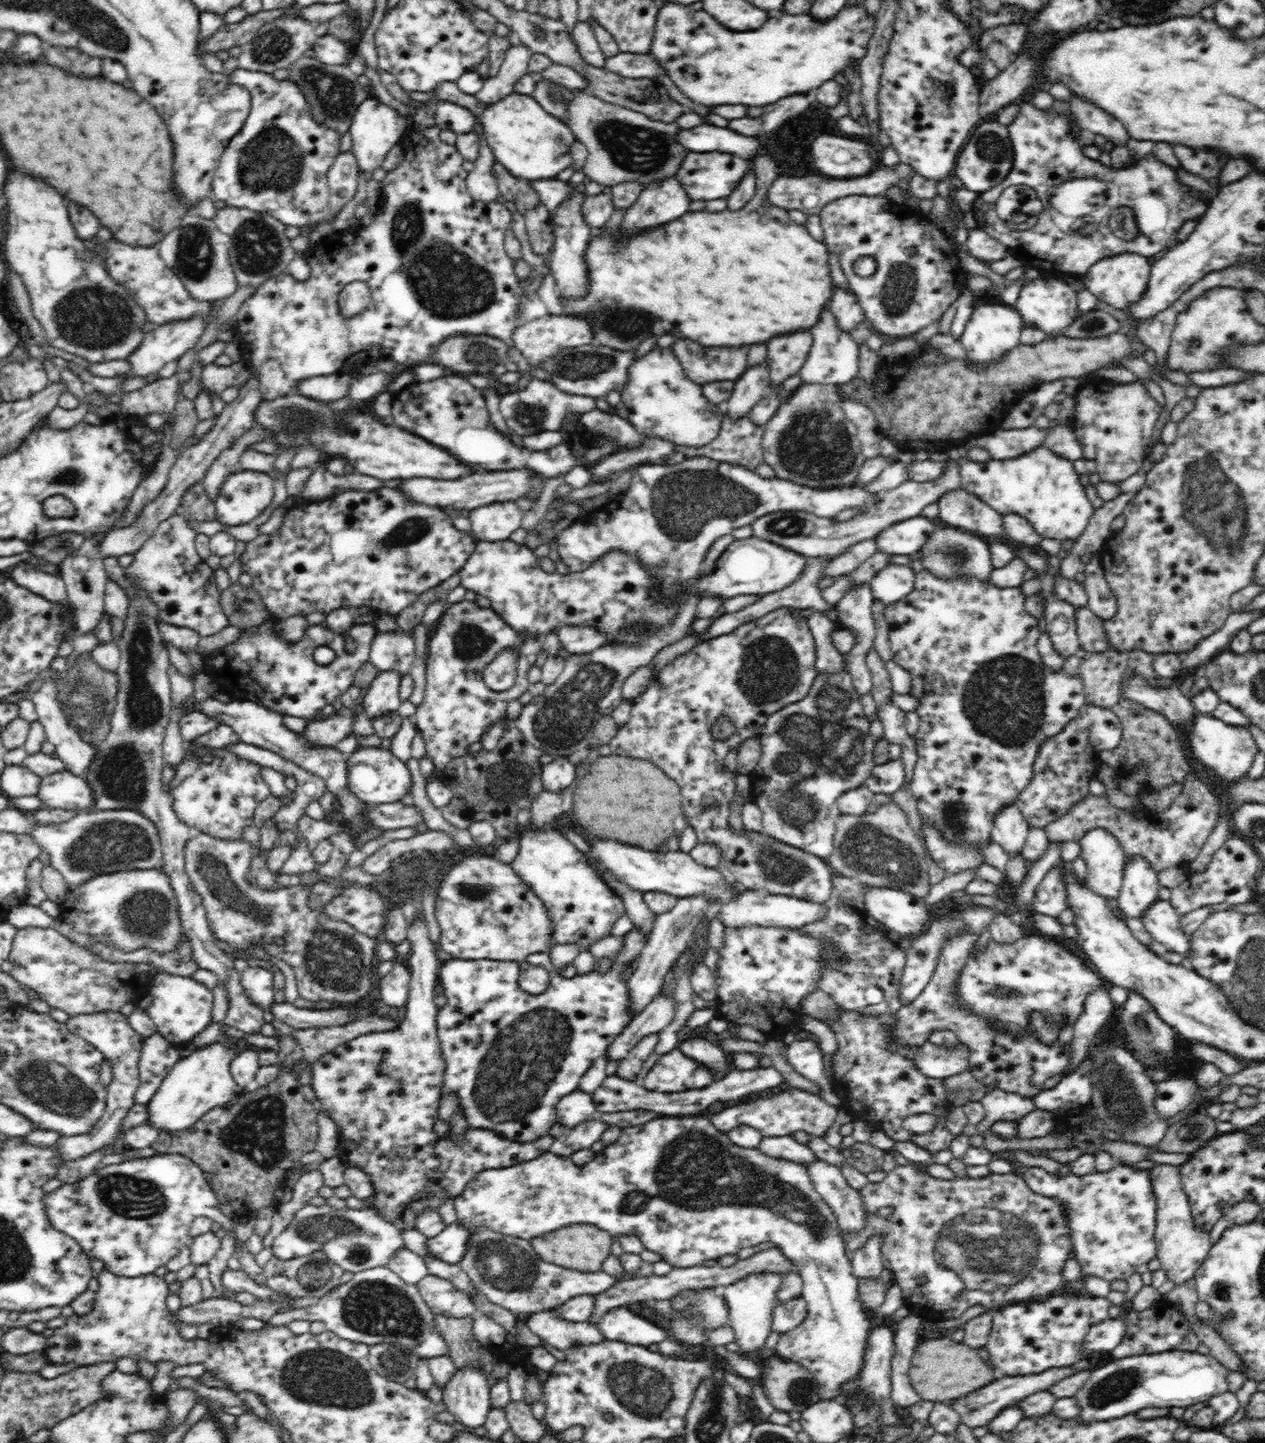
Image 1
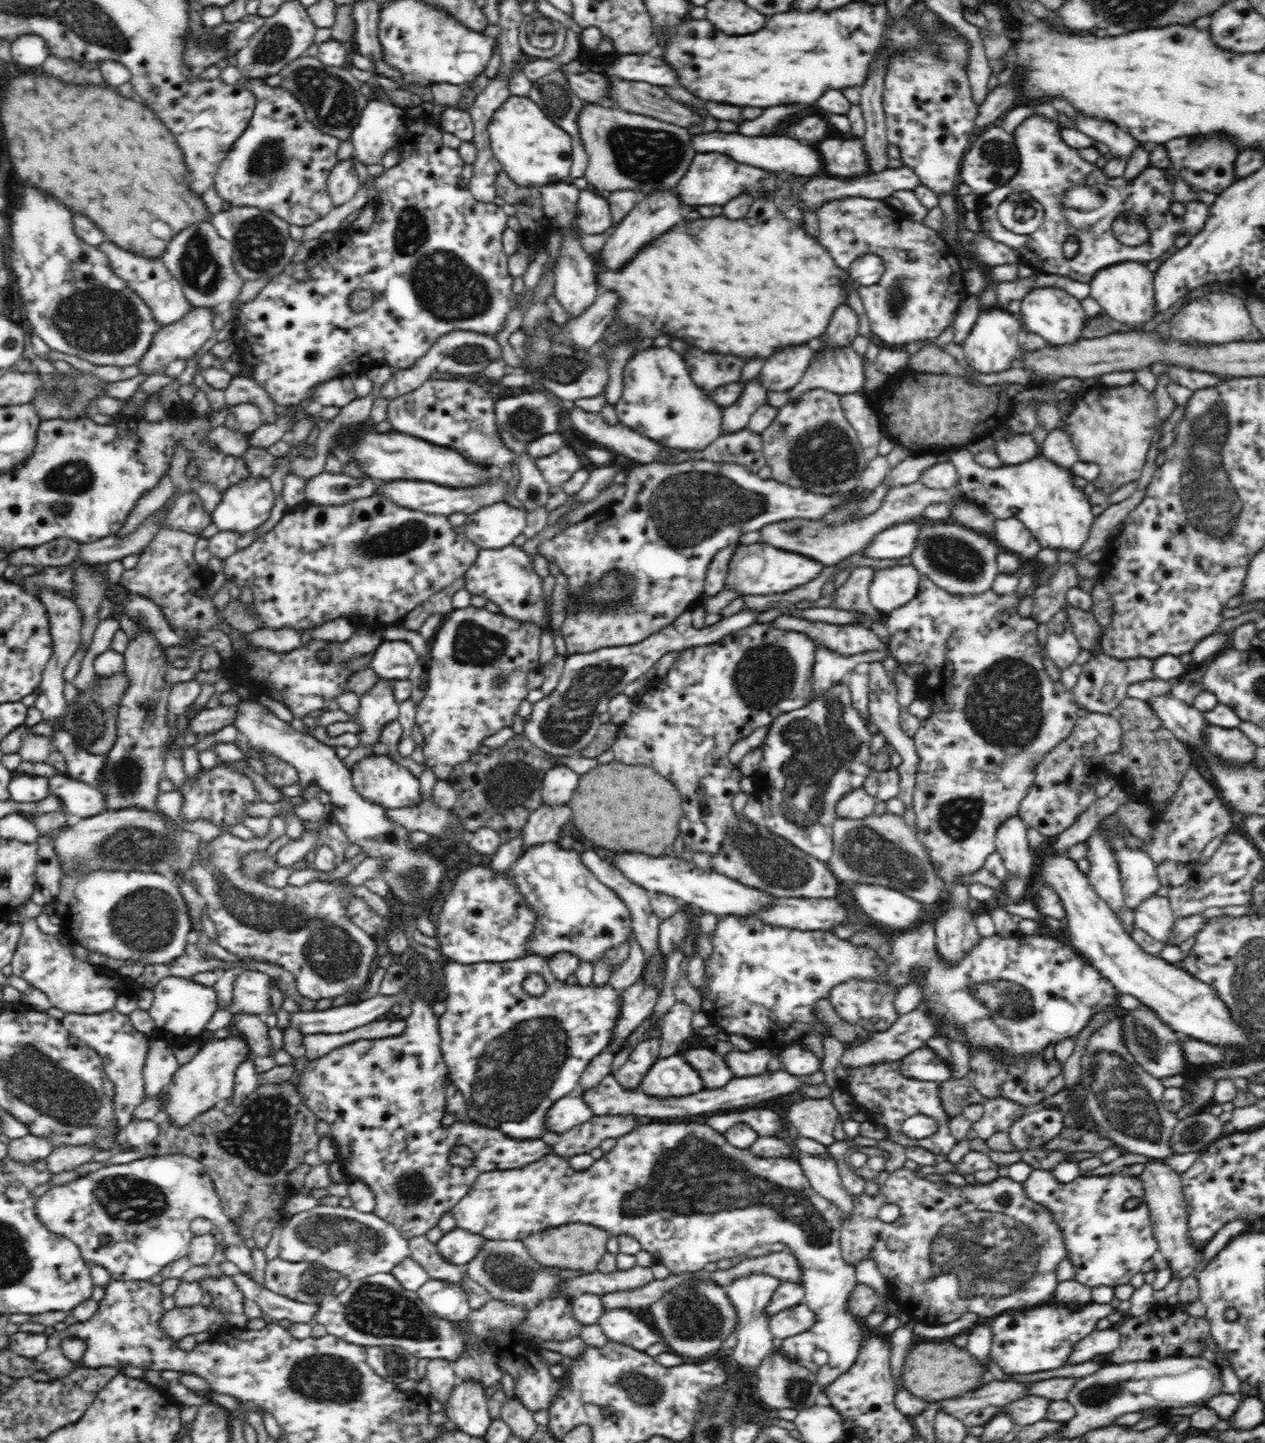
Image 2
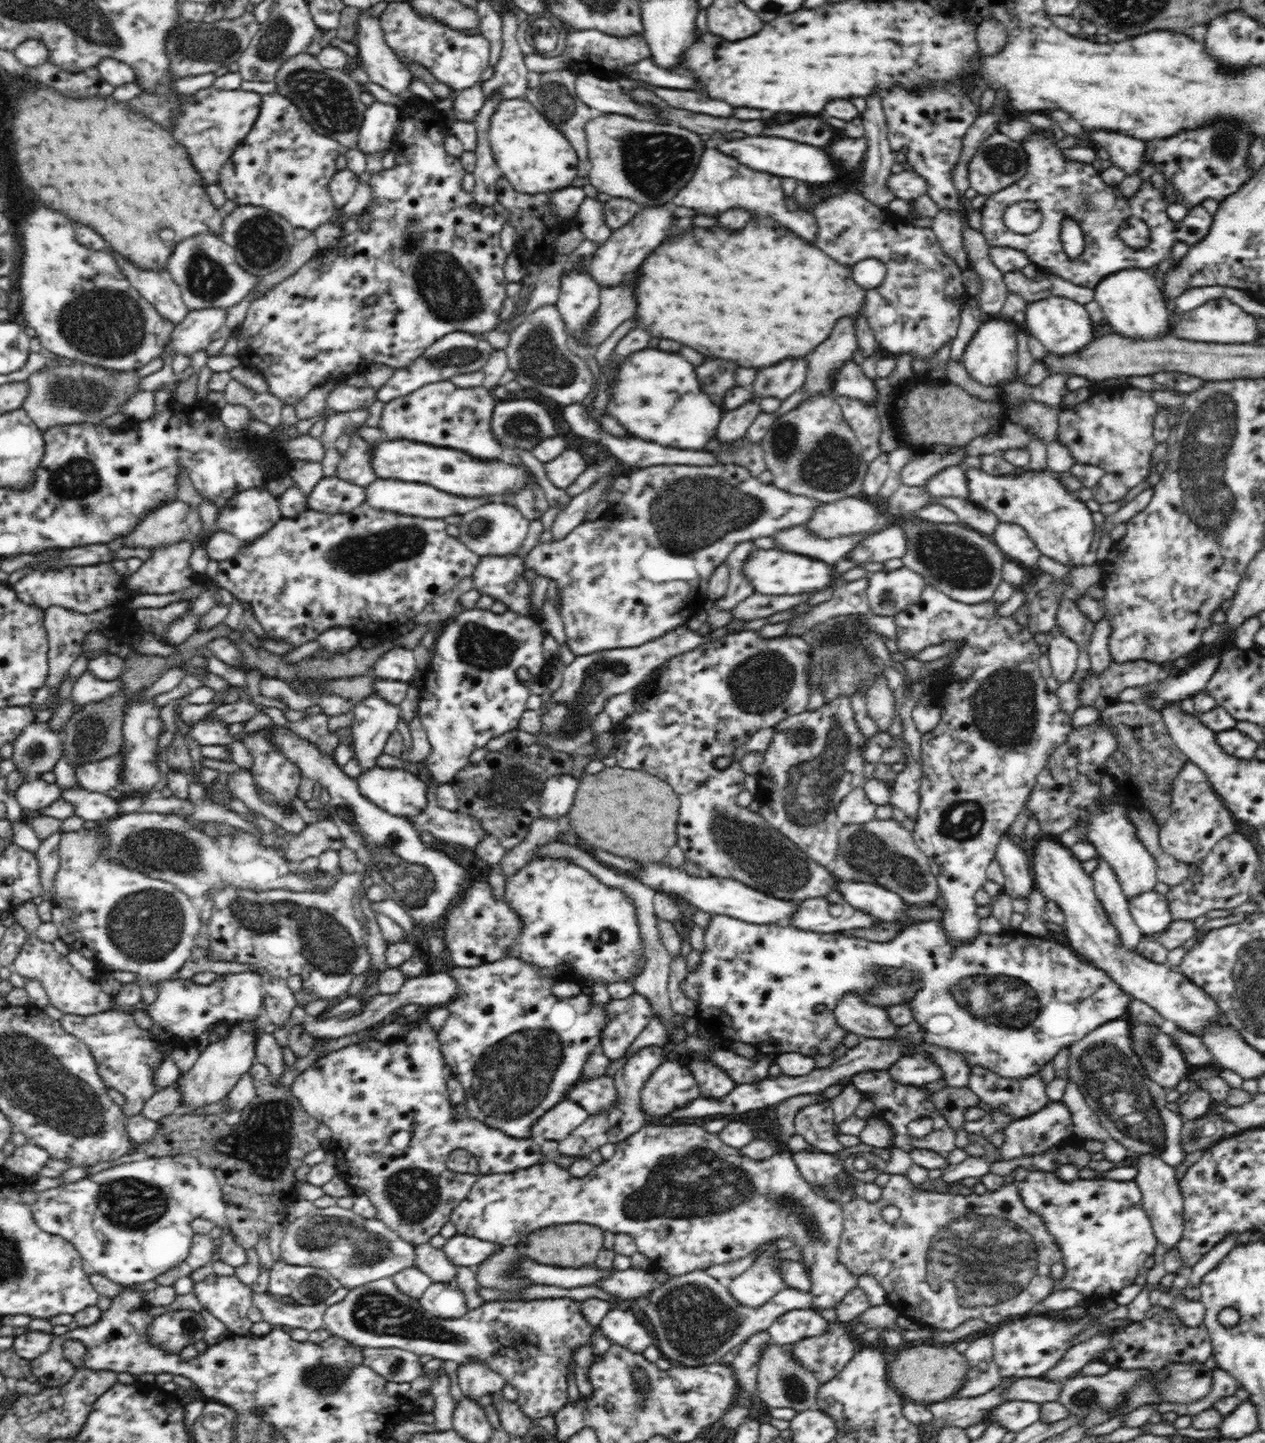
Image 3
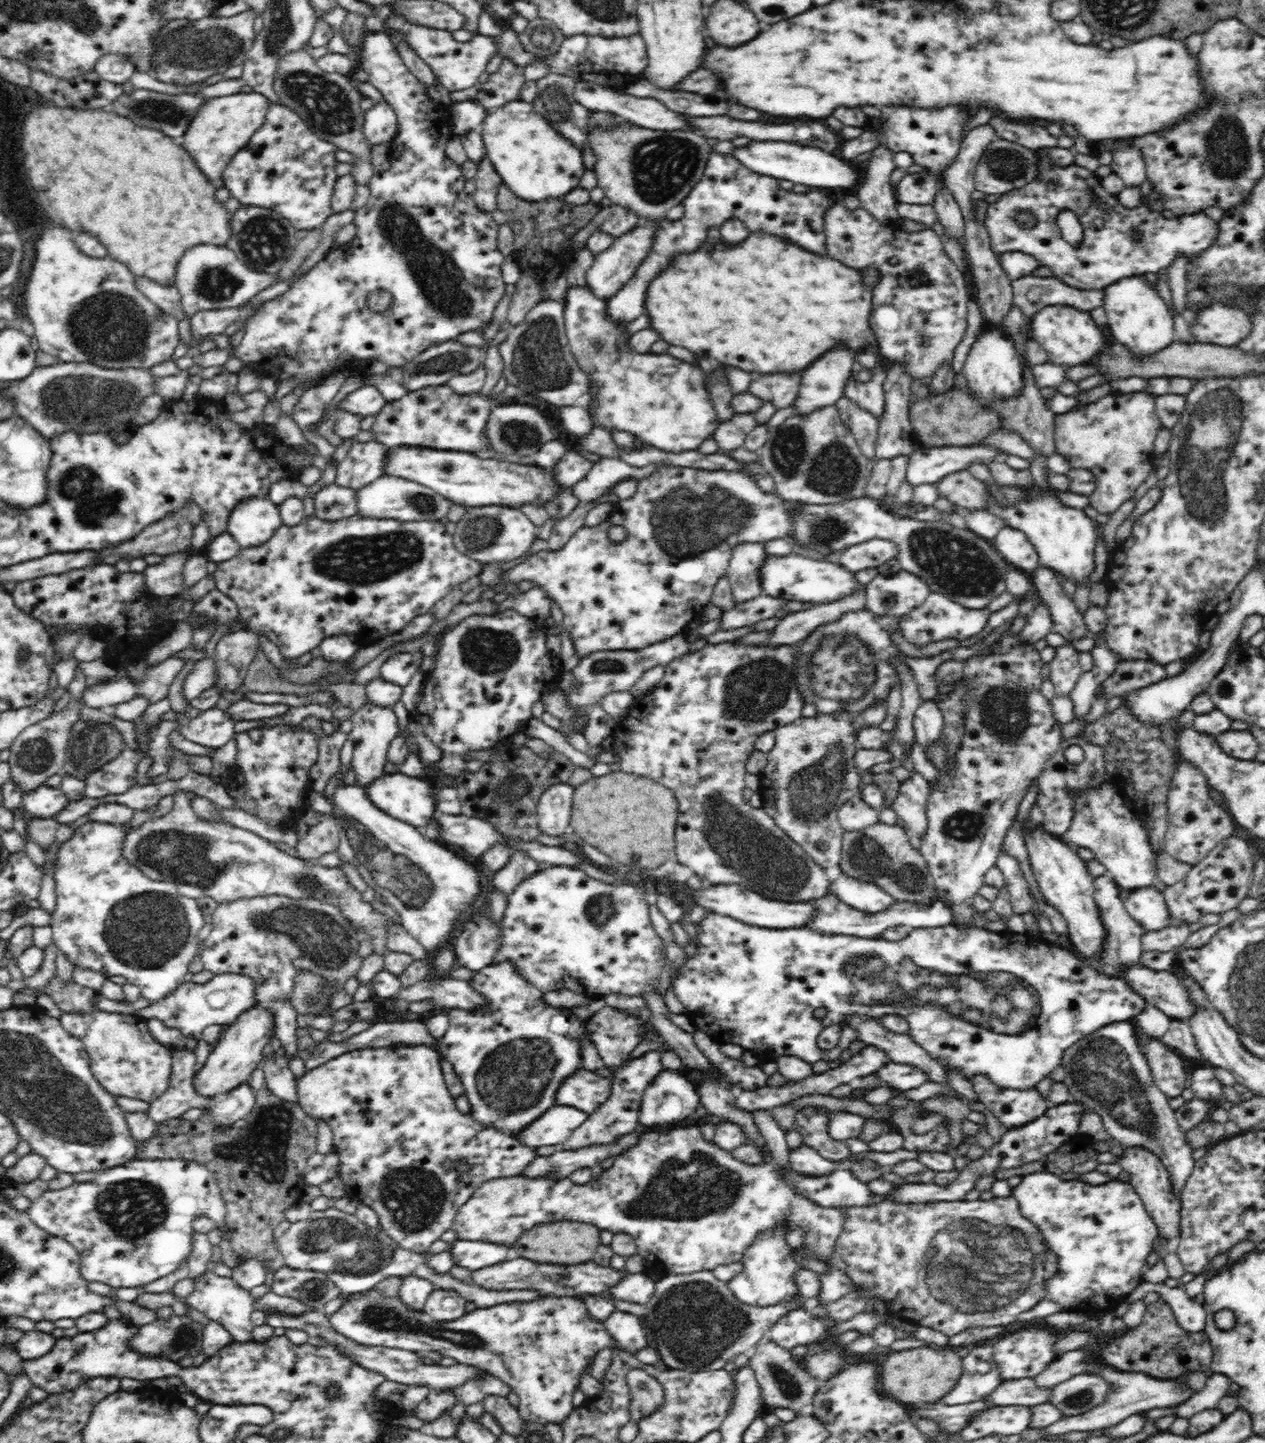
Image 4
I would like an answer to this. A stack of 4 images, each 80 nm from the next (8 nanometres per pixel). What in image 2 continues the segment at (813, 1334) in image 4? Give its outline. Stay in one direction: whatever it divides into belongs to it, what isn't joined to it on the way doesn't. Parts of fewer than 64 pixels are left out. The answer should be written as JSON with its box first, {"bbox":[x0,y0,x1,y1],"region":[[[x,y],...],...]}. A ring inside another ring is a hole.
{"bbox":[770,1304,816,1341],"region":[[[807,1304],[791,1306],[791,1308],[779,1311],[771,1318],[770,1333],[774,1338],[784,1341],[807,1332],[816,1322],[816,1314]]]}

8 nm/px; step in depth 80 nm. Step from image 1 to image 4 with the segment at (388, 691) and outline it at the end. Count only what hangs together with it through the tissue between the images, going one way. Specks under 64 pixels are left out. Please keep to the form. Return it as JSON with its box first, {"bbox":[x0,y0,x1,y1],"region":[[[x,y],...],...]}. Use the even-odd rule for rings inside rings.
{"bbox":[347,702,399,789],"region":[[[366,702],[362,708],[353,711],[351,721],[352,729],[347,734],[347,738],[354,742],[351,769],[356,776],[355,785],[364,789],[368,784],[372,784],[376,778],[385,774],[384,764],[387,761],[390,742],[399,734],[398,718],[392,709]]]}

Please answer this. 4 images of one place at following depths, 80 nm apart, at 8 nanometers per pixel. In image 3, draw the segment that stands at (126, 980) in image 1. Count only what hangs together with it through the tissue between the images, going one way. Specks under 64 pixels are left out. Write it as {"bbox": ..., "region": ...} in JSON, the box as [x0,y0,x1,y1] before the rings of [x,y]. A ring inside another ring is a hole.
{"bbox":[11,901,112,1016],"region":[[[32,901],[22,904],[14,912],[15,920],[26,929],[26,942],[20,948],[18,957],[15,959],[11,970],[16,971],[18,975],[24,978],[36,978],[40,980],[49,1002],[61,1010],[63,1014],[72,1013],[80,1016],[90,1016],[110,1009],[112,997],[104,992],[102,982],[97,980],[88,980],[74,969],[73,962],[68,963],[68,958],[62,957],[54,949],[52,942],[44,942],[35,935],[35,930],[41,923],[36,905]]]}

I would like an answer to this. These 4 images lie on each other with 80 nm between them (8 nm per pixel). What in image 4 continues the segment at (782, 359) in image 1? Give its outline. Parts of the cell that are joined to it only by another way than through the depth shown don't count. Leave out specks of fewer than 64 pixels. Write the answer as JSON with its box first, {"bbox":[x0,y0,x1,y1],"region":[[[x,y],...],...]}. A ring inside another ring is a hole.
{"bbox":[747,372,803,410],"region":[[[803,372],[764,375],[751,373],[751,376],[753,380],[747,392],[781,410],[795,403]]]}

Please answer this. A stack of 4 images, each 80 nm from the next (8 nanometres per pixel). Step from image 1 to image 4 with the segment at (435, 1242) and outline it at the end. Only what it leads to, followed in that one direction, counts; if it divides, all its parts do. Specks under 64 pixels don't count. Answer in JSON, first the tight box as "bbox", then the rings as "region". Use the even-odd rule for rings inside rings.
{"bbox":[450,1238,510,1271],"region":[[[456,1238],[451,1243],[450,1253],[456,1265],[475,1271],[506,1261],[508,1250],[510,1247],[504,1244]]]}

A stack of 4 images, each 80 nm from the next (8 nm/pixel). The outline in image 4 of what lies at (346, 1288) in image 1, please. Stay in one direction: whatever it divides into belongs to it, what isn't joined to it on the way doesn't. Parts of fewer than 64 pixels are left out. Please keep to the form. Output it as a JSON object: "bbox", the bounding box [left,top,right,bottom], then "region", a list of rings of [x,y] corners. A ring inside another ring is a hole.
{"bbox":[328,1287,621,1425],"region":[[[375,1287],[350,1297],[352,1301],[346,1300],[338,1312],[328,1317],[336,1332],[365,1346],[398,1348],[418,1354],[439,1352],[459,1364],[476,1366],[502,1380],[516,1393],[518,1412],[524,1421],[542,1425],[560,1425],[570,1416],[580,1377],[593,1364],[598,1352],[621,1350],[603,1322],[592,1318],[577,1297],[542,1297],[532,1302],[477,1308],[451,1322],[438,1322],[424,1310],[414,1311],[398,1296],[388,1298]]]}

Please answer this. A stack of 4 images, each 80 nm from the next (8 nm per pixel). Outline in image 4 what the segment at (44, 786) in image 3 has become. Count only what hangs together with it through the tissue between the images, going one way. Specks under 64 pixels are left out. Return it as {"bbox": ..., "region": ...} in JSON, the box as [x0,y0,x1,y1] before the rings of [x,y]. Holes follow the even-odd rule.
{"bbox":[21,784,69,819],"region":[[[45,784],[38,786],[36,790],[24,792],[21,800],[26,811],[42,819],[55,819],[54,816],[69,803],[60,787],[49,787]]]}

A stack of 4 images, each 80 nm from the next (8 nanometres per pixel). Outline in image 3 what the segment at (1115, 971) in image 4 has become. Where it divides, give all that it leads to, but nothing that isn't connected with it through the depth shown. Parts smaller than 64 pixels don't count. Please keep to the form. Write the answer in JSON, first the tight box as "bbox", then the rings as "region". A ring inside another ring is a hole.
{"bbox":[1091,855,1144,950],"region":[[[1100,855],[1096,860],[1098,866],[1091,875],[1096,897],[1104,906],[1112,926],[1118,931],[1122,946],[1126,950],[1135,950],[1144,934],[1131,915],[1128,899],[1120,887],[1116,873]]]}

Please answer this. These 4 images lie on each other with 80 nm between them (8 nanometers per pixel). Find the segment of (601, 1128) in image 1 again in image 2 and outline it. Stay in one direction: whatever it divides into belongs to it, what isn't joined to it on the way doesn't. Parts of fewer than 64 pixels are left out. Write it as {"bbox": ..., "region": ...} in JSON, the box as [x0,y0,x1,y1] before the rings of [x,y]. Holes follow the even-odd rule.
{"bbox":[552,1115,638,1158],"region":[[[594,1115],[588,1122],[560,1134],[560,1141],[552,1146],[552,1151],[566,1158],[588,1154],[606,1138],[618,1139],[638,1125],[636,1115]]]}

